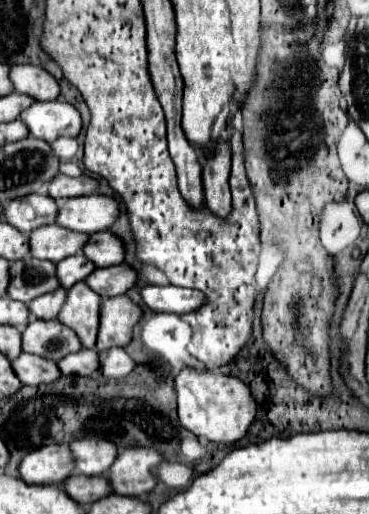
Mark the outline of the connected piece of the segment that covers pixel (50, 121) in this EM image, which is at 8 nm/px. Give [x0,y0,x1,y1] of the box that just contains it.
[20,101,82,141]

